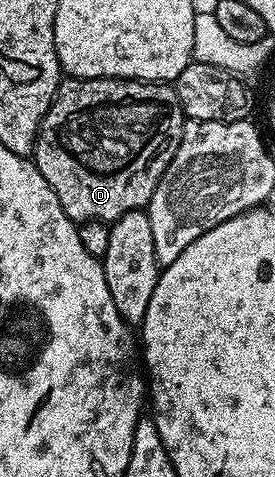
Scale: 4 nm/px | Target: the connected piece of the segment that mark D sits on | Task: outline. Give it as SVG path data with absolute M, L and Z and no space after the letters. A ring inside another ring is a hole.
M65 78L43 118L31 159L39 174L47 178L47 186L55 190L55 198L59 198L59 206L63 206L69 220L112 222L129 212L148 209L159 178L175 158L175 150L179 150L186 119L176 87L168 83Z

